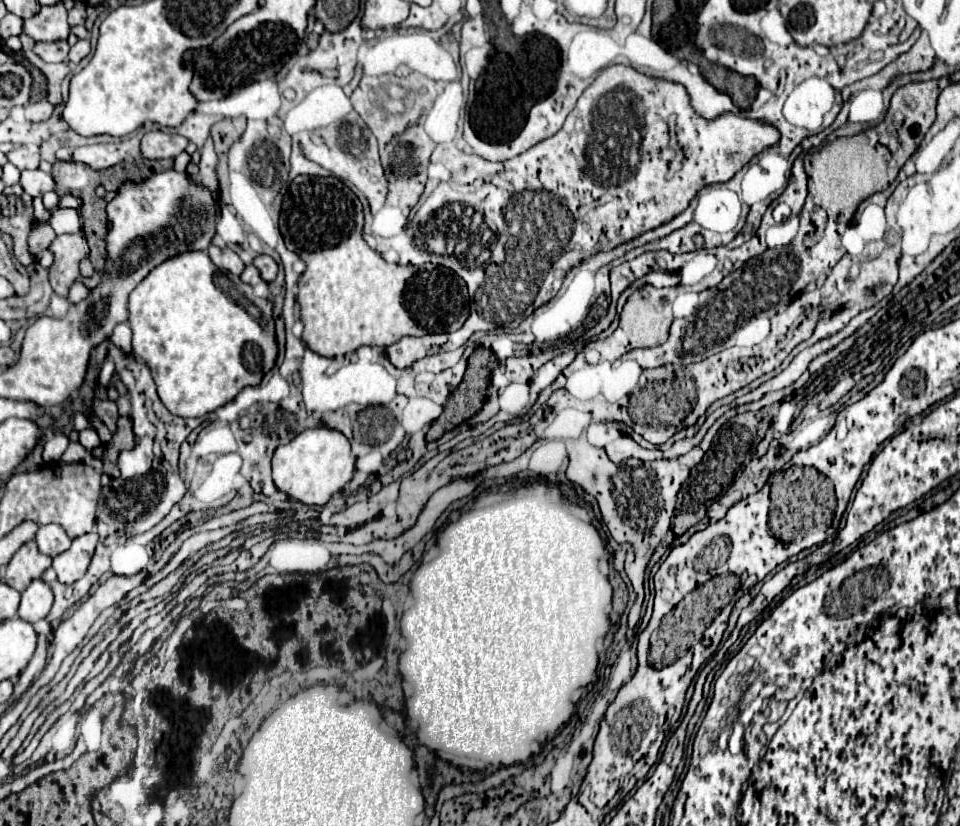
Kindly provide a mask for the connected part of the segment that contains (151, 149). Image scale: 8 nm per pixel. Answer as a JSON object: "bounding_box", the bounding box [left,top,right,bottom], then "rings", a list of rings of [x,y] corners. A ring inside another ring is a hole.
{"bounding_box":[142,132,188,160],"rings":[[[148,132],[142,138],[142,156],[150,160],[162,160],[162,158],[176,158],[180,152],[184,152],[188,146],[188,140],[178,134],[166,134],[166,132]]]}

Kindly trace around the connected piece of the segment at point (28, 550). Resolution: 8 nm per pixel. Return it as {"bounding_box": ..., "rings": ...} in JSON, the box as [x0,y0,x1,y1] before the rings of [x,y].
{"bounding_box":[4,542,52,592],"rings":[[[26,542],[8,562],[4,582],[18,592],[24,592],[34,578],[40,578],[52,566],[52,558],[44,556],[34,542]]]}

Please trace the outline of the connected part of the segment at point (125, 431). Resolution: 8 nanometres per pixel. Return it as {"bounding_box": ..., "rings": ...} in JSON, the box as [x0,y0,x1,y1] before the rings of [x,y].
{"bounding_box":[102,418,134,478],"rings":[[[120,418],[118,420],[118,430],[112,436],[112,440],[106,444],[104,456],[102,456],[102,464],[104,464],[104,472],[112,478],[120,476],[120,470],[116,466],[118,454],[122,450],[132,450],[134,448],[134,432],[132,432],[132,422],[130,418]]]}

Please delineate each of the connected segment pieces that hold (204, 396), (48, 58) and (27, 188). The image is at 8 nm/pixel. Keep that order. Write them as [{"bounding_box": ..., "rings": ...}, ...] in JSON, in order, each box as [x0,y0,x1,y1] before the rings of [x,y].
[{"bounding_box":[128,250,278,418],"rings":[[[202,250],[176,254],[150,270],[130,292],[128,312],[132,350],[148,364],[162,404],[180,418],[206,416],[232,402],[242,388],[258,386],[278,358],[272,302],[254,296],[252,286],[244,284],[236,274],[220,270]]]},{"bounding_box":[34,40,68,62],"rings":[[[54,40],[54,42],[36,42],[34,52],[44,62],[68,62],[68,42],[66,40]]]},{"bounding_box":[20,170,54,196],"rings":[[[24,170],[20,184],[22,184],[24,192],[28,192],[30,196],[44,196],[46,192],[54,190],[52,176],[42,170]]]}]

